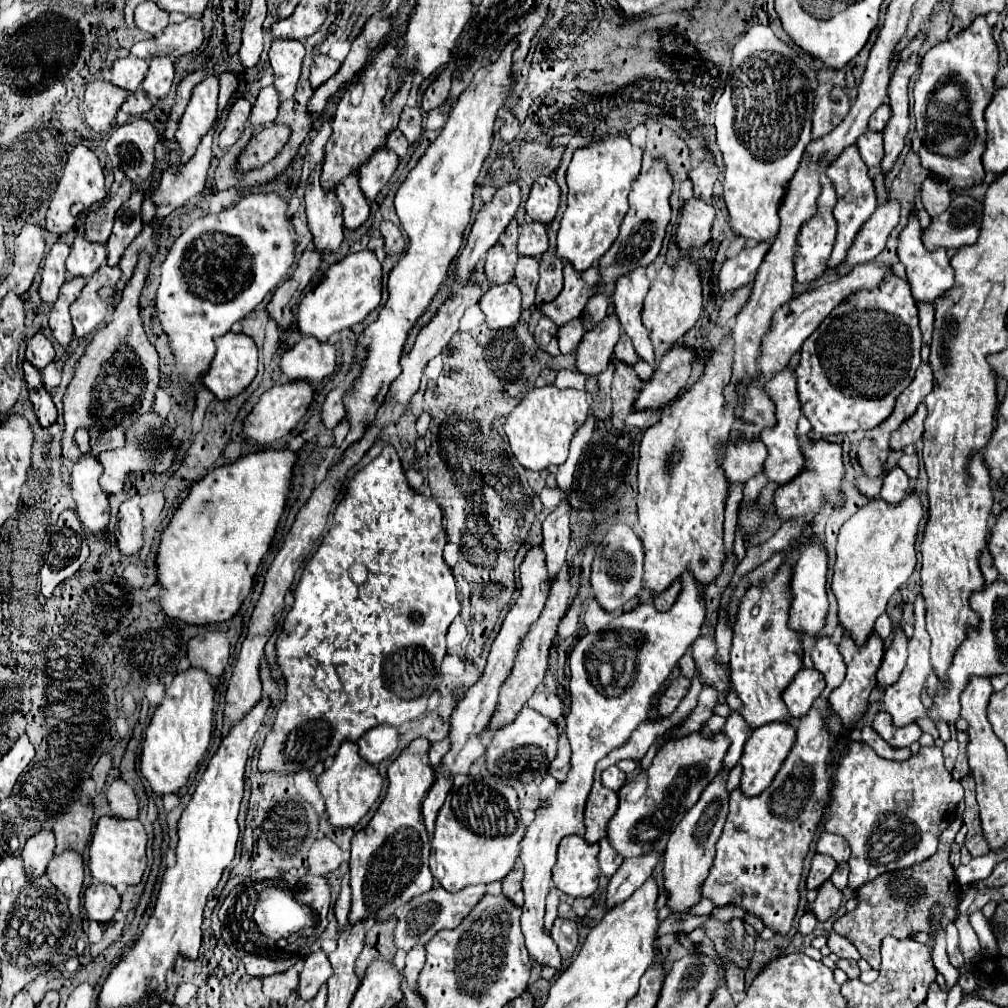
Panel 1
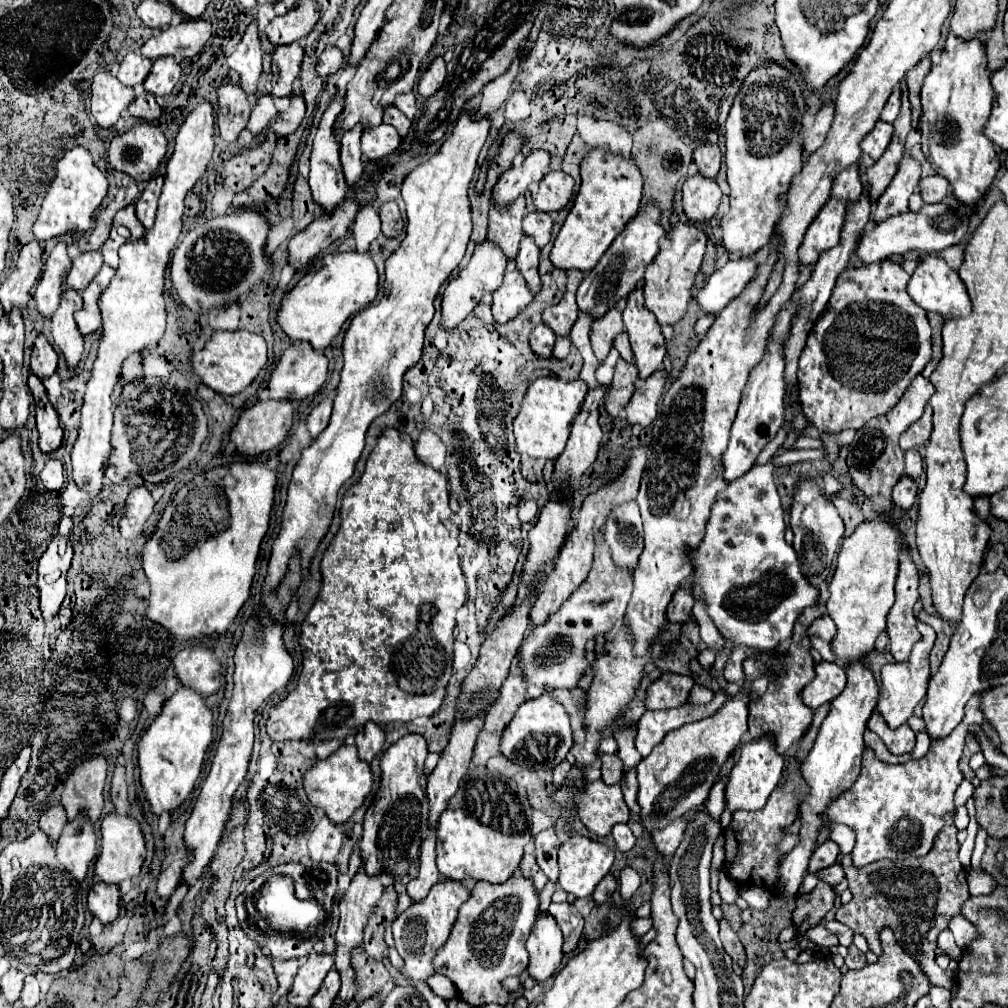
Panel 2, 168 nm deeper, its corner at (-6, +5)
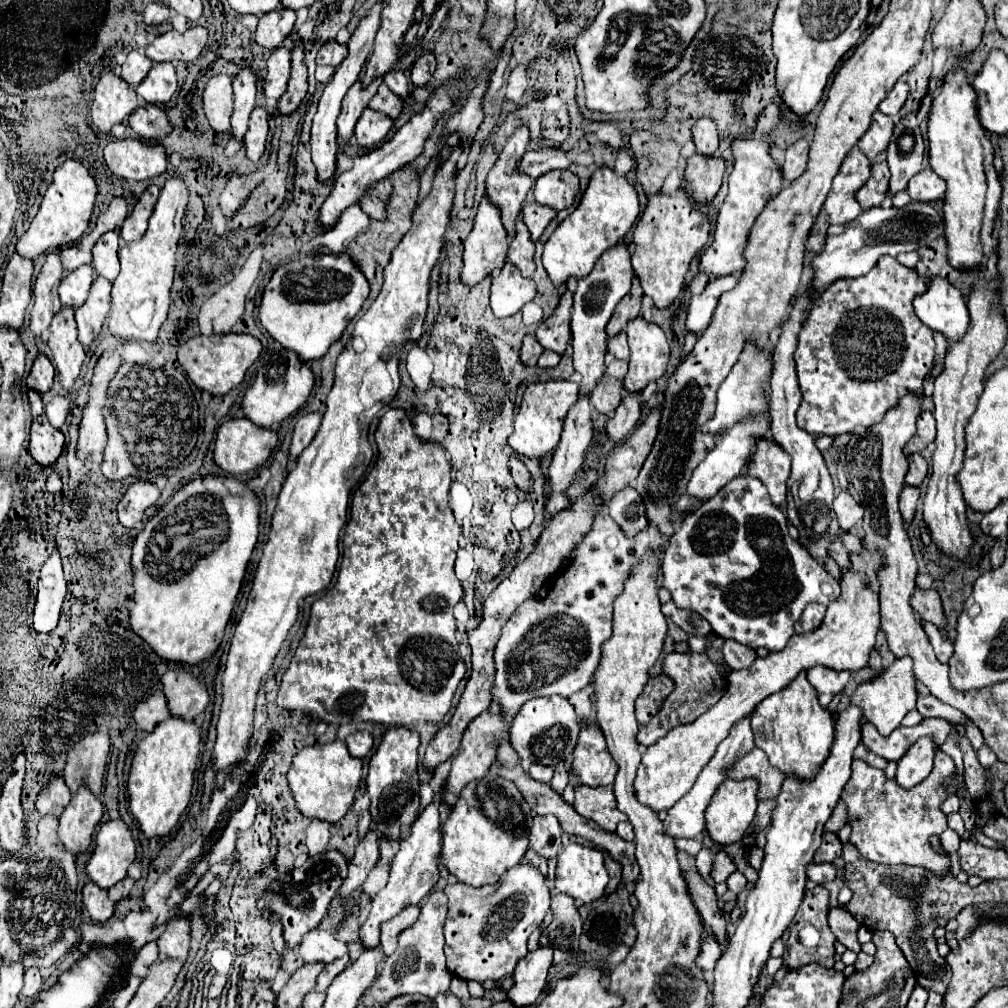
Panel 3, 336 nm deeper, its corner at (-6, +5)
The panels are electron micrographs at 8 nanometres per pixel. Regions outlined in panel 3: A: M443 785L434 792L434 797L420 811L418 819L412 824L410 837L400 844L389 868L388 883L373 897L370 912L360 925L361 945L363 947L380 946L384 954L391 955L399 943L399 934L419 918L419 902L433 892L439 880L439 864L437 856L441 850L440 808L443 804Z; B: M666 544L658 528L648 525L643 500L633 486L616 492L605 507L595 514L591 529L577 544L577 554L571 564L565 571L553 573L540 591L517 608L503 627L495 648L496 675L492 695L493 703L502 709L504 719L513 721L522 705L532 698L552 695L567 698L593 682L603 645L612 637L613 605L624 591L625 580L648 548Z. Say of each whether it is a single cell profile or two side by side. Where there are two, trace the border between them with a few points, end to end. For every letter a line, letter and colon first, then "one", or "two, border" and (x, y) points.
A: two, border (416, 905), (409, 904), (379, 927), (379, 945)
B: two, border (605, 507), (611, 519), (629, 538), (633, 538), (647, 524)

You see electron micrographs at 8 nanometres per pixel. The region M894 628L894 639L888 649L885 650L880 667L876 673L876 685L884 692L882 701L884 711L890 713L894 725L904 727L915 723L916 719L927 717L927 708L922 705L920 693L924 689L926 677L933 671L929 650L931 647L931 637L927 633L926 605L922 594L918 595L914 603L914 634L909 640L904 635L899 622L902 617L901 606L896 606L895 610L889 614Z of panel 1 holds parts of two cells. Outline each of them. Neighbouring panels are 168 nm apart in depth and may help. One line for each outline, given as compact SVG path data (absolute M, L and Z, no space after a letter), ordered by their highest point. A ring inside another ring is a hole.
M922 594L918 595L916 602L914 603L914 634L909 640L907 640L908 658L904 670L900 672L898 682L895 682L891 687L887 687L886 692L882 696L884 704L884 711L890 713L891 720L894 725L898 727L904 727L915 723L916 719L927 717L927 708L922 705L920 700L920 693L924 689L924 683L926 683L926 677L928 677L930 671L933 671L929 650L931 647L931 637L927 633L926 624L926 605L925 598Z
M896 606L889 616L894 628L894 639L890 647L885 650L876 673L876 685L883 692L886 692L887 687L898 682L900 672L904 670L908 658L907 637L904 635L902 627L899 626L902 617L901 606Z

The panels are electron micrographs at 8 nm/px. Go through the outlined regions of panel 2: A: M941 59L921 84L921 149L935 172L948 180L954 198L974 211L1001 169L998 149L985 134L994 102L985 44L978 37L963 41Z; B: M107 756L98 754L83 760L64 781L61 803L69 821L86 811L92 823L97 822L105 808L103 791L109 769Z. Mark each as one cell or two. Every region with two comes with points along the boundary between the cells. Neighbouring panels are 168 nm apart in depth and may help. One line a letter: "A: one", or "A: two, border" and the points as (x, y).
A: one
B: one

